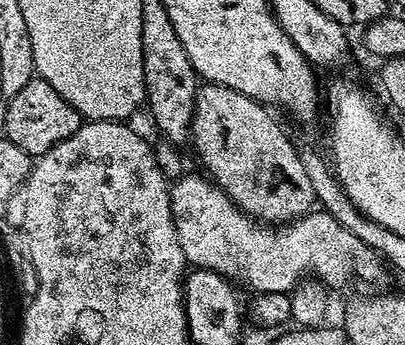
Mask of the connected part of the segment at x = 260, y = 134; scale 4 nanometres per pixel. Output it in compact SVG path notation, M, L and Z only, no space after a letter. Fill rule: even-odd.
M204 83L195 96L189 144L195 147L199 160L204 164L206 175L222 188L242 212L259 222L272 226L282 226L290 221L306 216L316 207L313 182L305 174L303 156L295 149L287 132L270 116L268 109L260 101L251 100L229 86Z

